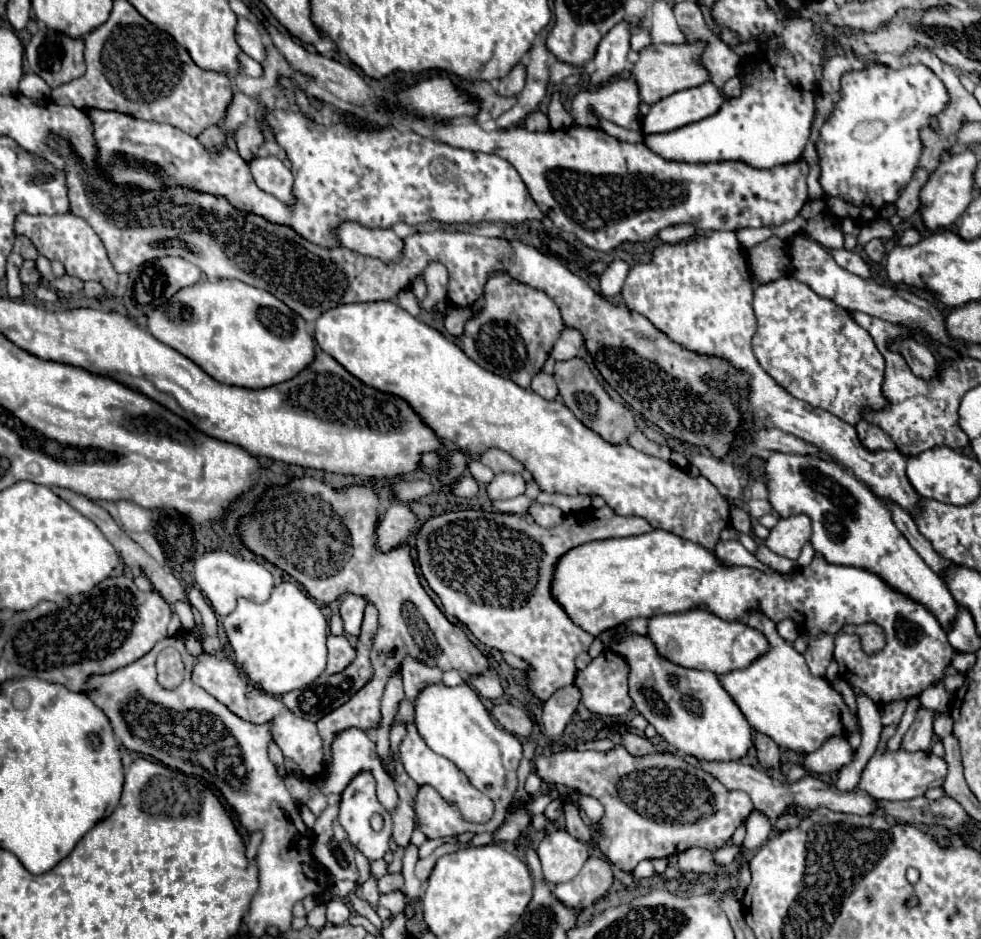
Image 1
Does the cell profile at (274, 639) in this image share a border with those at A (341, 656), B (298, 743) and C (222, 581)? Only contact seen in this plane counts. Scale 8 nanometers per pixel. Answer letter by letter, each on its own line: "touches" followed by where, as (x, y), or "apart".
A: touches (327, 652)
B: touches (251, 682)
C: touches (248, 599)

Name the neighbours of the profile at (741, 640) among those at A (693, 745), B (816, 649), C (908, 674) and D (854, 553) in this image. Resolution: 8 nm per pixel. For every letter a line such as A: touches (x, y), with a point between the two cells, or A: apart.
A: touches (677, 663)
B: apart
C: touches (698, 608)
D: apart

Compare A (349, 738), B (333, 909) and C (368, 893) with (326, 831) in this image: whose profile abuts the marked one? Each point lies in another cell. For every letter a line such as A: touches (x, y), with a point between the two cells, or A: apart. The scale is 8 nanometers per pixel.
A: touches (333, 793)
B: apart
C: apart

